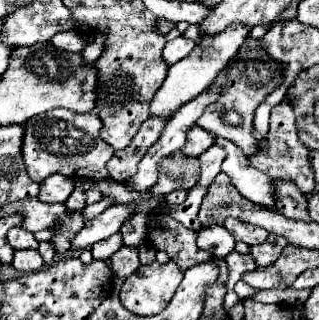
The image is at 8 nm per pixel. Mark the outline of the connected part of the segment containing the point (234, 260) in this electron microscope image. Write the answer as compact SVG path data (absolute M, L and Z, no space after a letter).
M231 252L231 254L225 258L225 262L227 262L227 268L229 268L229 280L226 282L226 289L228 291L234 289L235 282L241 278L243 272L257 268L257 264L255 264L255 260L253 260L251 254Z

